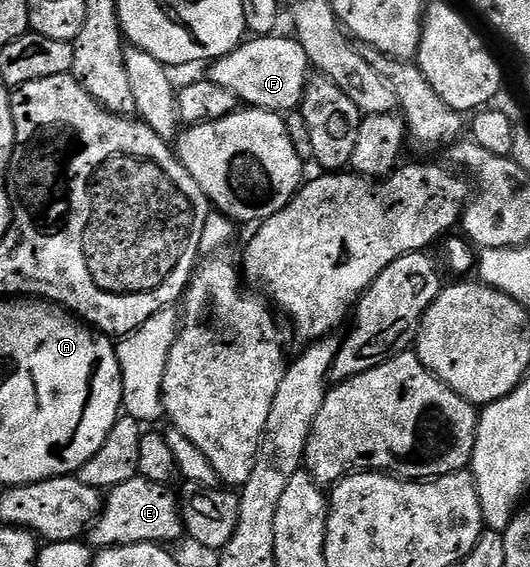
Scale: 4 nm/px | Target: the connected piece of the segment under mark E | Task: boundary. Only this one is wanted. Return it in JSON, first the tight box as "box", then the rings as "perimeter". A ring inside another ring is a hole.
{"box":[92,476,184,547],"perimeter":[[[139,476],[128,479],[128,483],[120,483],[105,494],[102,516],[94,522],[92,533],[95,533],[103,541],[101,544],[106,547],[112,545],[160,545],[166,547],[171,544],[169,541],[183,540],[184,530],[179,494],[169,485],[152,483],[152,479],[144,479]]]}

